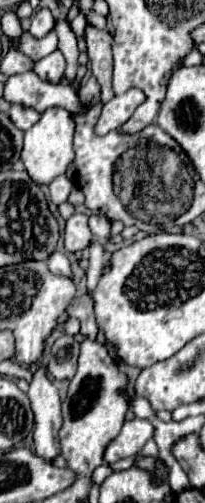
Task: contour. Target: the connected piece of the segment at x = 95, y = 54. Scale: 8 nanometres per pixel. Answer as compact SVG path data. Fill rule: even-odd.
M87 24L85 26L85 42L87 42L87 54L91 60L93 76L101 84L101 102L109 102L113 98L113 90L111 90L111 72L113 72L111 44L113 44L113 38L107 30L99 30L93 24Z

